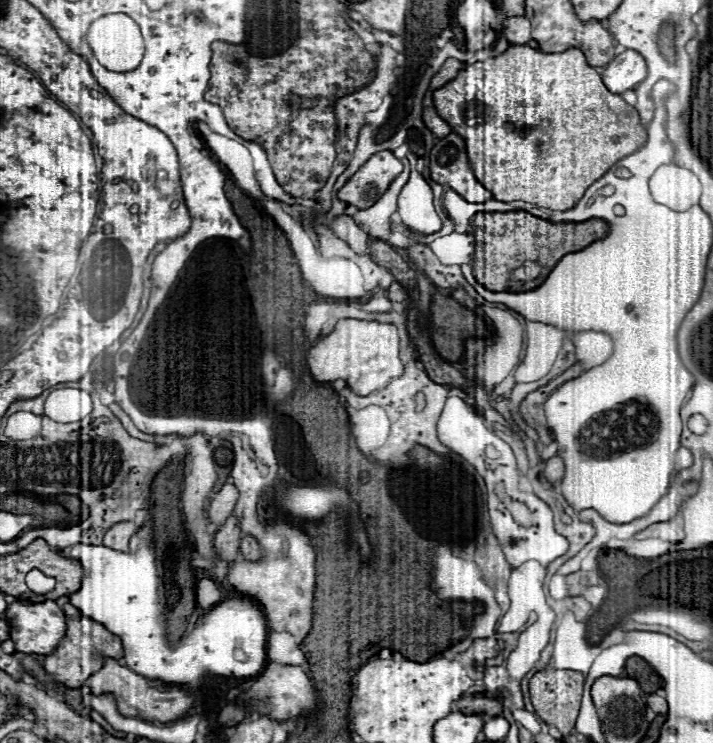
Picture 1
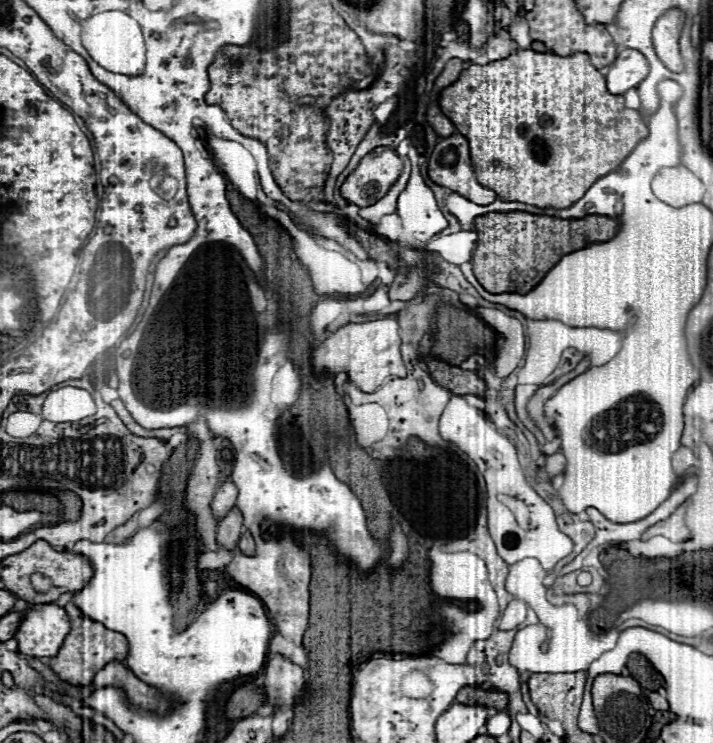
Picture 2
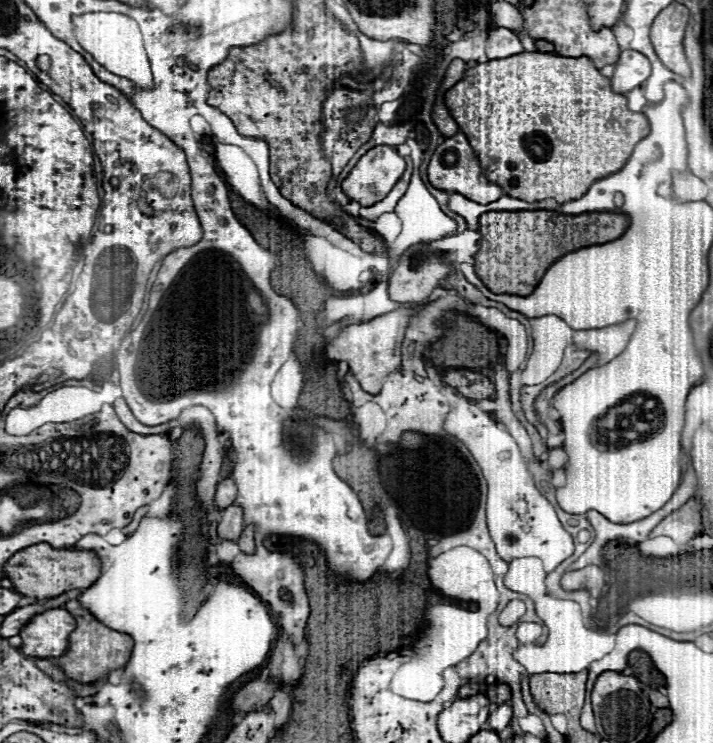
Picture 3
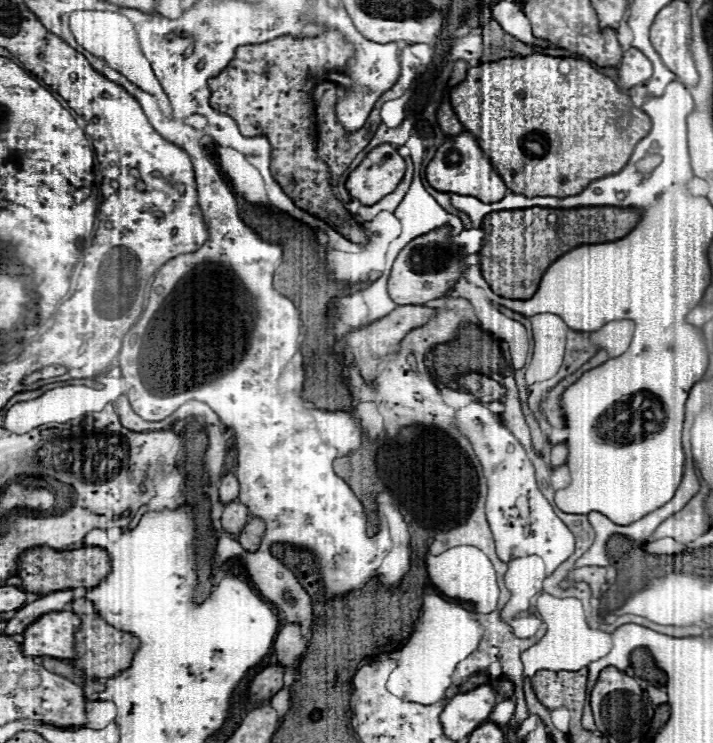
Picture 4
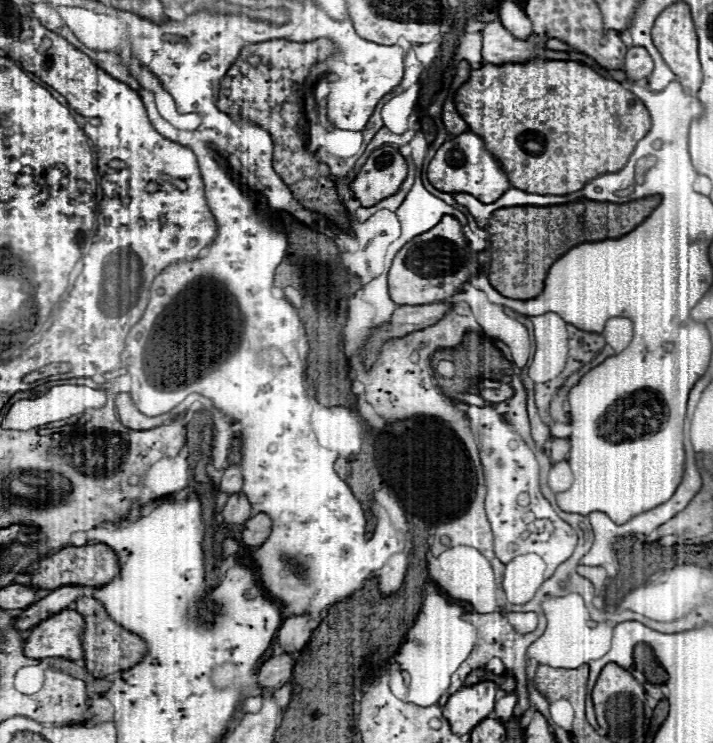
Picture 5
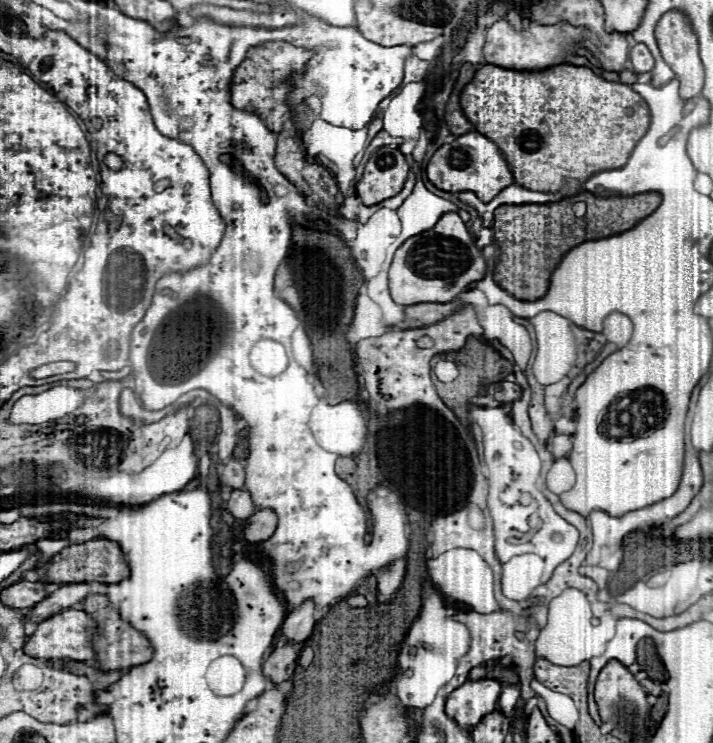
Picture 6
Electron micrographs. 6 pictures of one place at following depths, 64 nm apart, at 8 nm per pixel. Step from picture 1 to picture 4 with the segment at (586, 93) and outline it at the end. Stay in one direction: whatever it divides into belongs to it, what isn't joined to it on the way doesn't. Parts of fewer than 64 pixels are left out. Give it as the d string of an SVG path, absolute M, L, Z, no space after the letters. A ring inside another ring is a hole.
M532 54L468 68L468 78L450 92L450 102L464 128L476 136L482 152L502 176L506 188L530 198L576 196L592 180L620 172L638 140L650 132L650 118L646 112L634 108L632 98L620 90L612 78L600 74L592 64L574 58Z

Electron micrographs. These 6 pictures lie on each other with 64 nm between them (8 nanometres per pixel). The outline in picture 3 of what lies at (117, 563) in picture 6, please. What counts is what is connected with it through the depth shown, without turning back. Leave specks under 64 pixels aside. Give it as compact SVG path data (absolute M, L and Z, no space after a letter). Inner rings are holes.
M34 544L14 554L4 566L6 578L14 582L14 590L22 596L34 596L38 600L60 596L68 590L90 588L102 574L102 562L94 550L56 550L50 544Z

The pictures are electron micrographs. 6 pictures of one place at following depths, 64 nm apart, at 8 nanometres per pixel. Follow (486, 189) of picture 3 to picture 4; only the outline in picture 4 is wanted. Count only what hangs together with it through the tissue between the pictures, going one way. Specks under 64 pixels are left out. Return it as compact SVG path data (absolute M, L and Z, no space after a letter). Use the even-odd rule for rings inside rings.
M462 132L450 140L446 140L438 150L432 162L426 168L426 178L432 188L442 192L462 192L464 196L474 196L486 204L500 200L506 194L504 180L494 172L488 156L480 150L476 138L470 132Z

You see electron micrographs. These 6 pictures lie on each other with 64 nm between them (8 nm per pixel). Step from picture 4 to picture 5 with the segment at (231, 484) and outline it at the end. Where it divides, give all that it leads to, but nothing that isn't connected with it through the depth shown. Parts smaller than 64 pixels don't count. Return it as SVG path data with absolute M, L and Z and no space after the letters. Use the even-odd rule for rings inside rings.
M232 464L224 470L224 476L220 480L220 490L226 494L236 494L242 490L242 472L238 464Z

